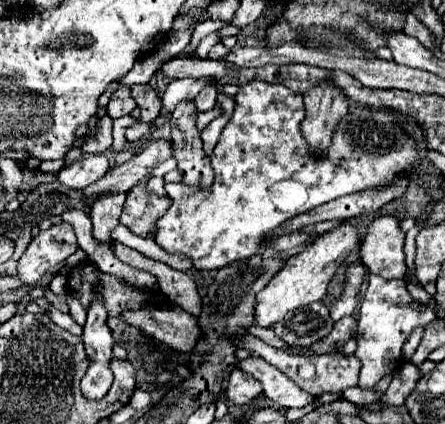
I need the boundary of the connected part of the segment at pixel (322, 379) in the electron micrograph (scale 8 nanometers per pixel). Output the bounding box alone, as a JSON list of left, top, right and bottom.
[237,335,361,395]

